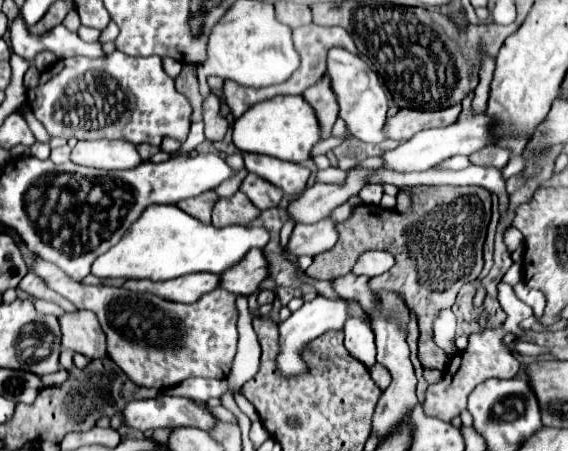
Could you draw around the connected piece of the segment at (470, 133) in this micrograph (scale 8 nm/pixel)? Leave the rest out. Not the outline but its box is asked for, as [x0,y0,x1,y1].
[383,96,491,172]

